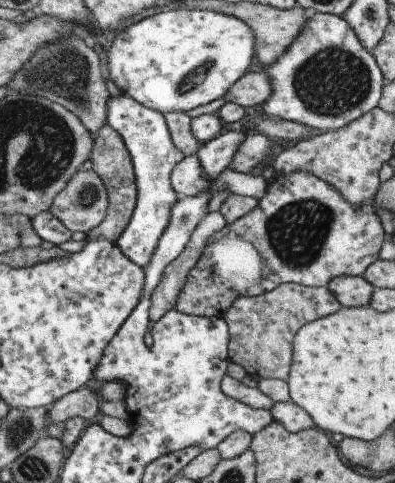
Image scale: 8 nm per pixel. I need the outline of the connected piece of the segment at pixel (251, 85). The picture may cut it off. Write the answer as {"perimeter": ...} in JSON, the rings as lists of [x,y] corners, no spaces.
{"perimeter":[[[263,68],[248,69],[233,85],[230,85],[223,98],[226,103],[246,108],[246,106],[256,106],[263,100],[269,98],[271,93],[271,81],[263,72]]]}

